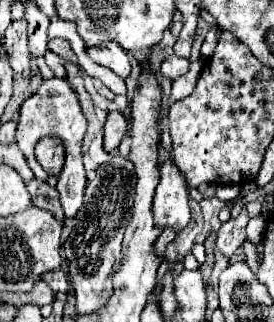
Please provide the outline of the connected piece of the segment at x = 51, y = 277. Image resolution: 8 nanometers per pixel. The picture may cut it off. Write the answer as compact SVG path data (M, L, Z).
M59 267L59 269L53 269L51 273L43 273L43 281L47 285L51 285L51 289L55 293L61 293L61 291L67 291L69 289L69 281L67 281L67 275L65 271Z

